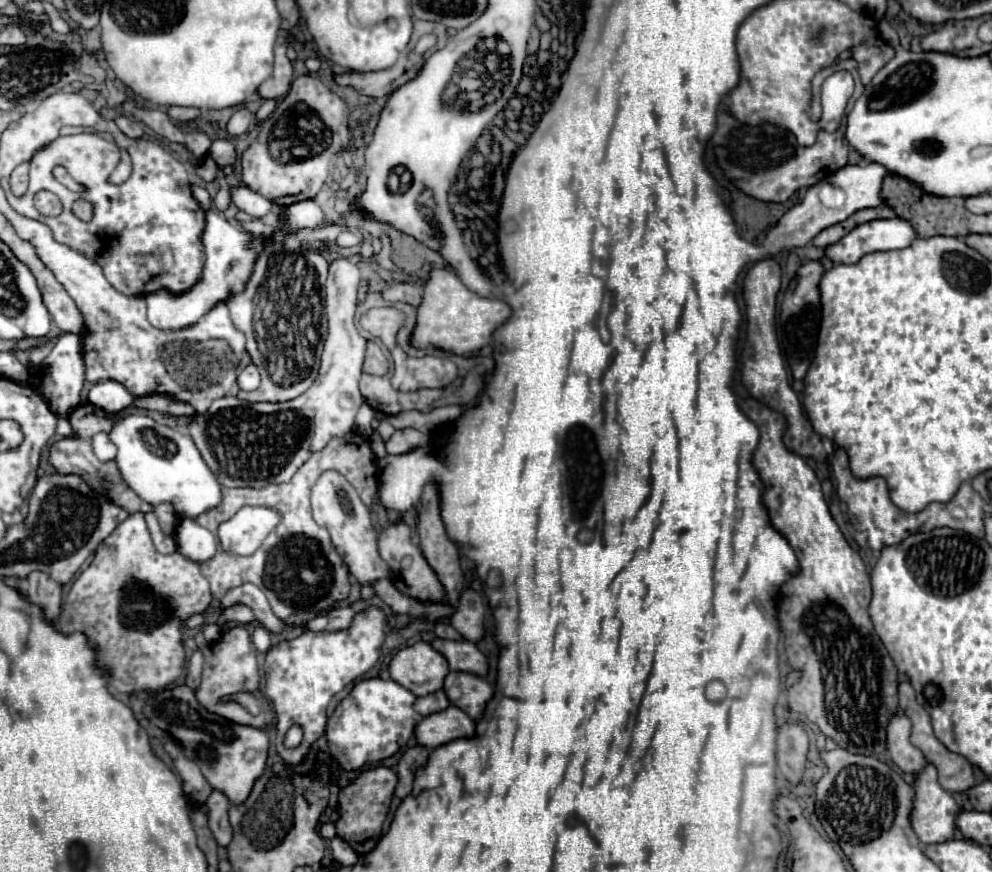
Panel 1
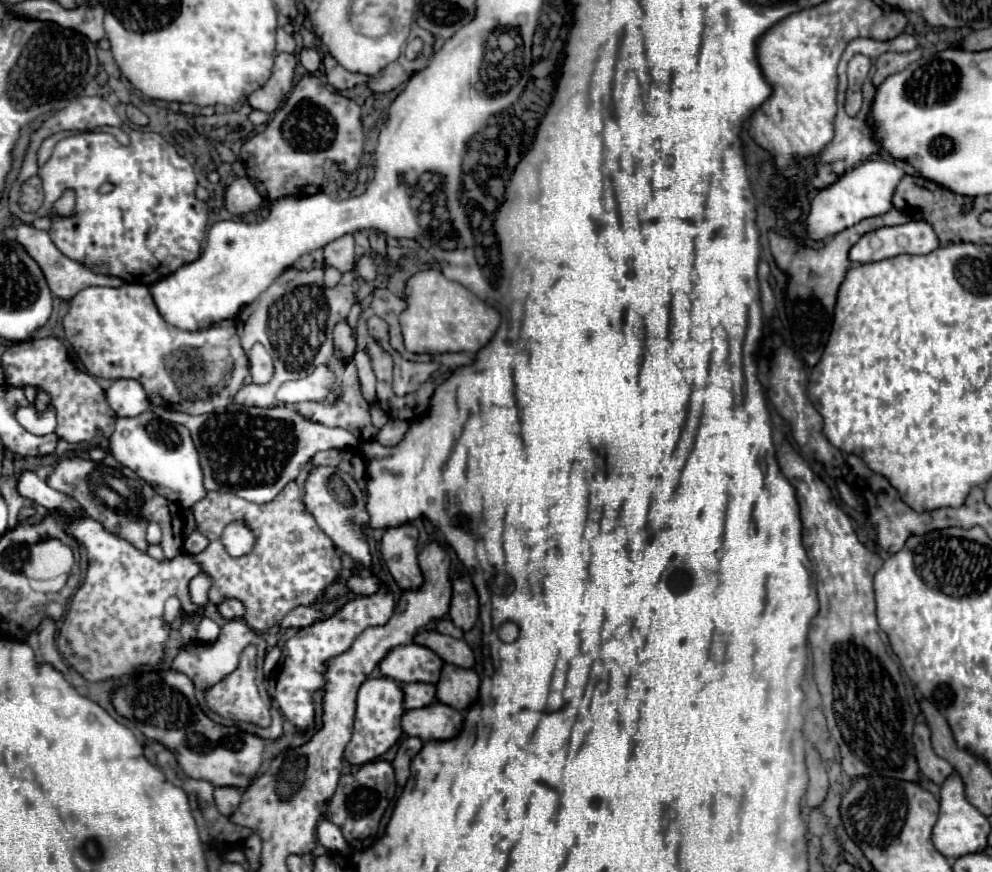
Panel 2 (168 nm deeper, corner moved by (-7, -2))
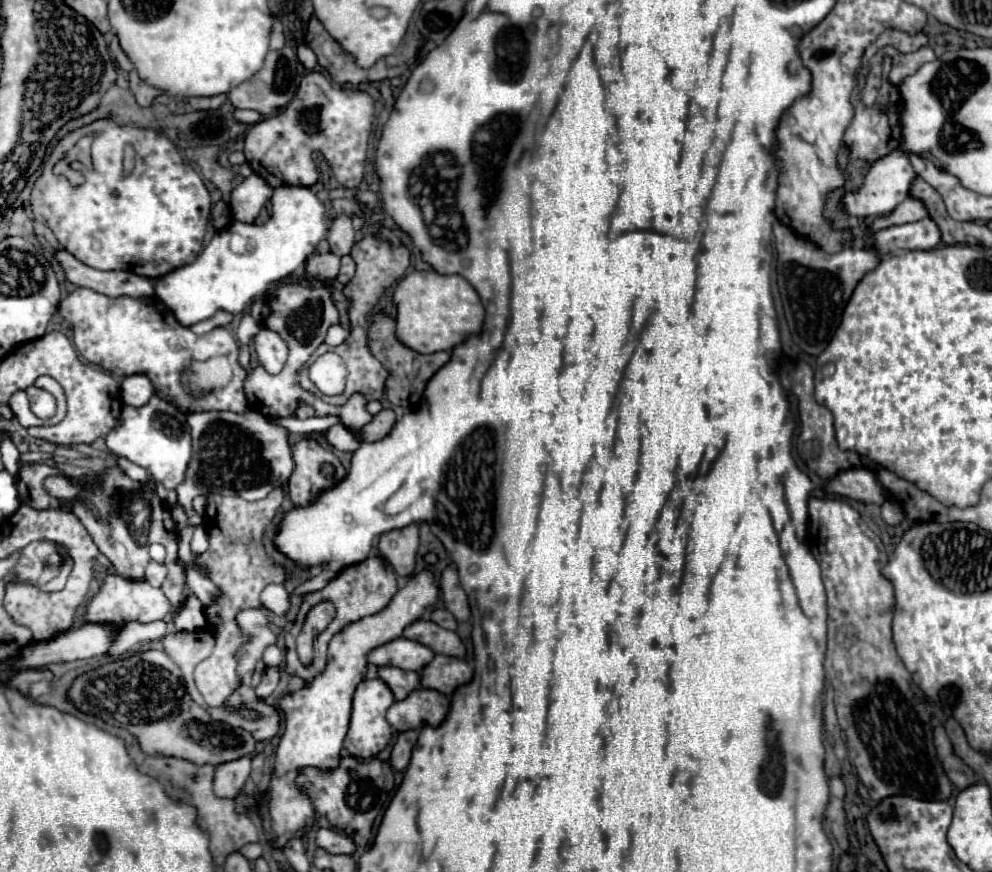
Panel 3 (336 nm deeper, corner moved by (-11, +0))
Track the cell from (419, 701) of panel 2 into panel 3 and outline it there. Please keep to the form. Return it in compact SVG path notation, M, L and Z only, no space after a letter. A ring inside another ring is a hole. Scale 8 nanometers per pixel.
M394 666L378 668L378 678L392 690L396 700L404 700L412 690L418 688L418 680L420 680L416 672L406 672Z

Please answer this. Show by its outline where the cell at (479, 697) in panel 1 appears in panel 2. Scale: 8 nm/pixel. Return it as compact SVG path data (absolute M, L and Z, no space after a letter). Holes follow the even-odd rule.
M446 664L442 668L440 684L436 688L438 688L438 700L442 704L448 704L460 712L466 712L478 700L480 678L474 670L464 670L464 668Z

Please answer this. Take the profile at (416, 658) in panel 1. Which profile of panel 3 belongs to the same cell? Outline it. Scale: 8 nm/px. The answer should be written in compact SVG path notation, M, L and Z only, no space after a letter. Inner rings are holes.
M402 636L370 650L368 654L368 662L376 666L396 666L414 672L420 672L432 658L434 654L432 650L428 650L428 646Z

